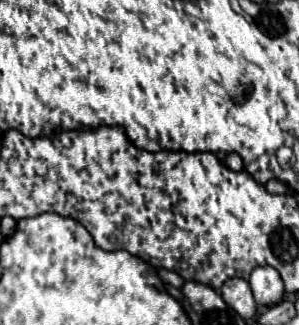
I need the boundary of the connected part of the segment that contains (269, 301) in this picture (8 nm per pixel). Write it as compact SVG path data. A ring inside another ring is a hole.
M257 266L249 278L257 306L273 306L283 300L283 280L271 266Z

